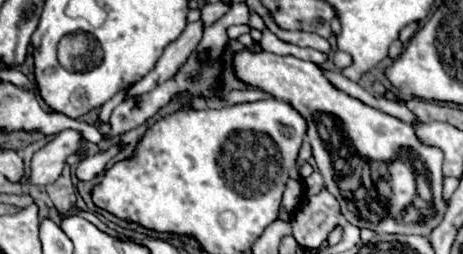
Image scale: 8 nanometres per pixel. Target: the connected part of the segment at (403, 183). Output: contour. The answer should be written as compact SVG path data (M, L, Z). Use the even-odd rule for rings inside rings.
M243 48L243 50L233 52L233 72L235 72L237 80L263 90L263 92L267 92L269 96L273 96L277 100L287 102L289 106L293 106L307 120L307 138L313 146L313 156L315 156L315 162L319 166L321 176L325 180L325 188L327 188L327 192L331 192L339 200L343 216L353 226L369 228L369 230L375 230L375 232L389 232L389 234L429 236L433 232L433 228L443 220L443 216L447 212L447 202L443 200L443 180L445 180L443 170L441 170L443 152L435 146L423 144L417 138L413 124L407 124L407 122L403 122L395 116L389 116L389 114L385 114L377 108L371 108L371 106L363 104L361 100L337 90L325 78L323 70L317 64L299 60L295 56L279 56L279 54L271 54L271 52L265 52L265 50L253 52L253 50ZM335 140L339 140L343 146L351 146L361 158L381 160L381 162L387 164L387 170L389 170L389 176L391 176L389 182L393 184L393 194L397 196L397 214L393 214L393 208L391 208L391 212L387 212L387 218L383 218L379 224L371 224L371 222L365 222L359 216L359 212L353 212L351 204L343 198L343 194L337 186L337 180L335 180L335 168L333 168L333 154L335 154L335 148L337 148ZM403 148L411 150L425 164L425 168L429 172L429 186L433 190L433 206L435 206L437 214L435 214L435 218L427 218L421 224L405 224L403 222L405 208L411 206L413 198L417 196L415 184L413 184L413 164L411 164L411 160L403 160L403 156L401 156Z

